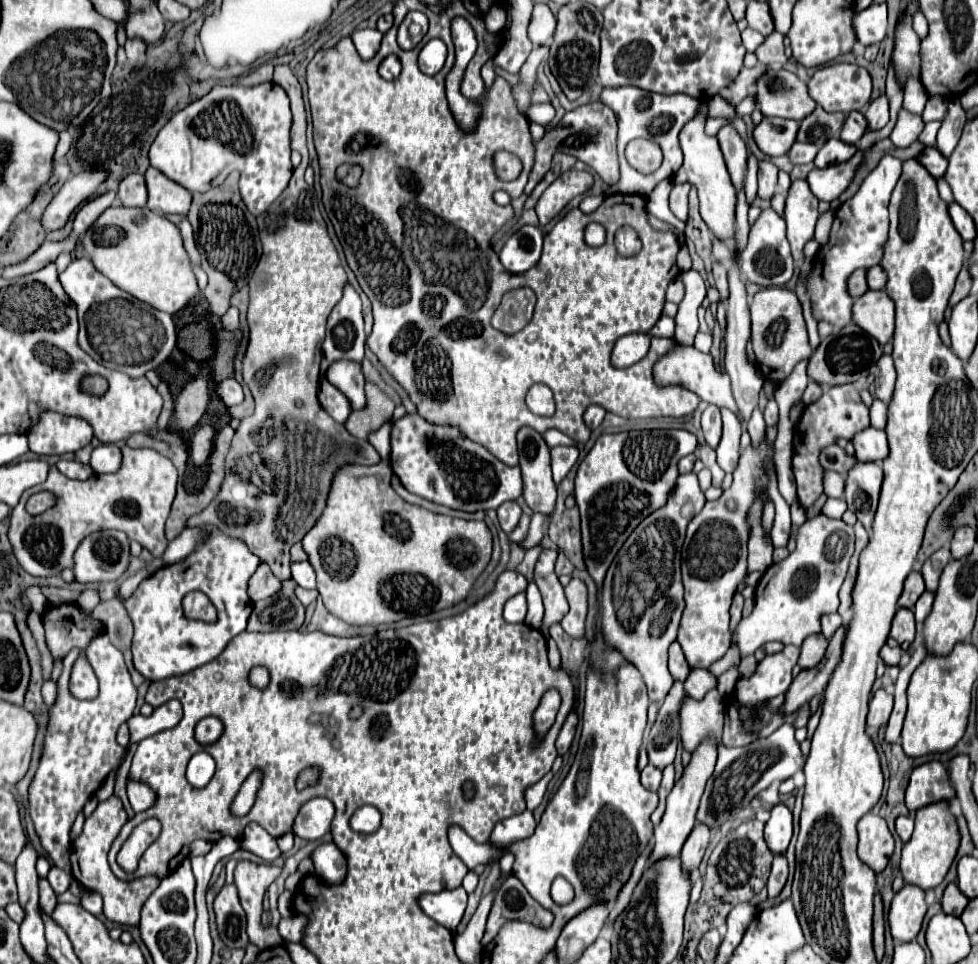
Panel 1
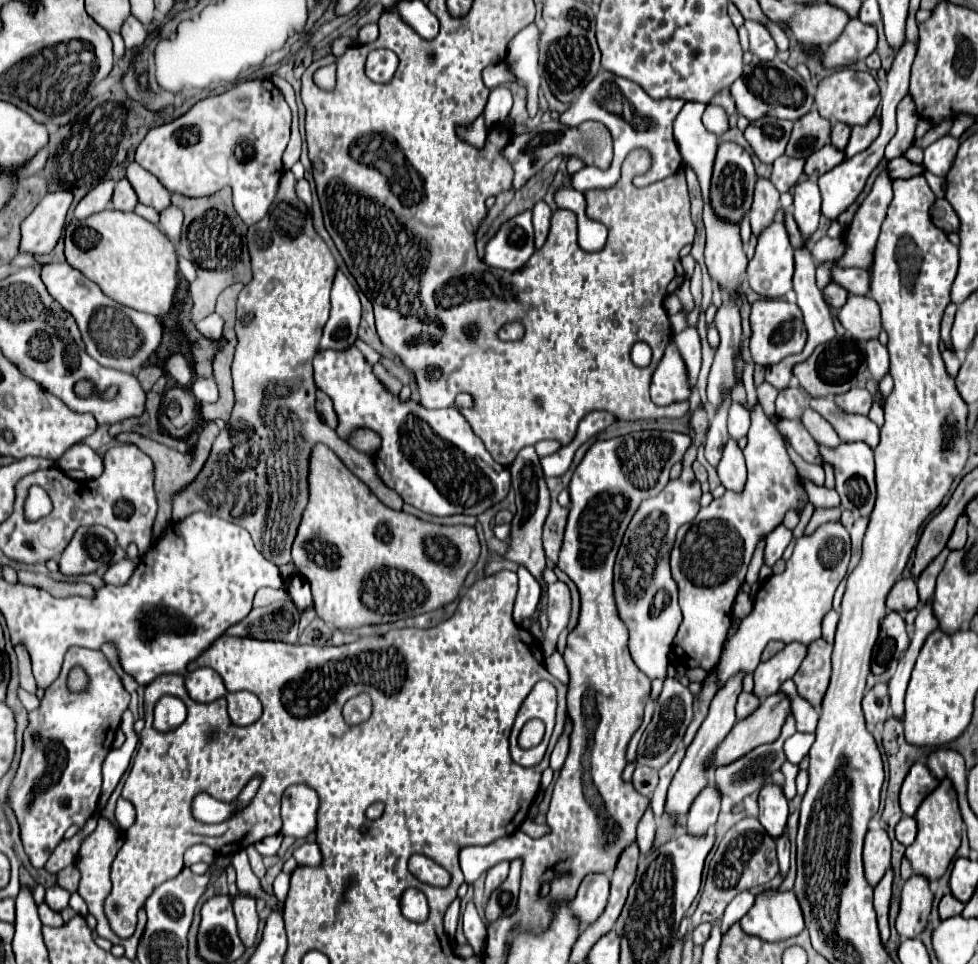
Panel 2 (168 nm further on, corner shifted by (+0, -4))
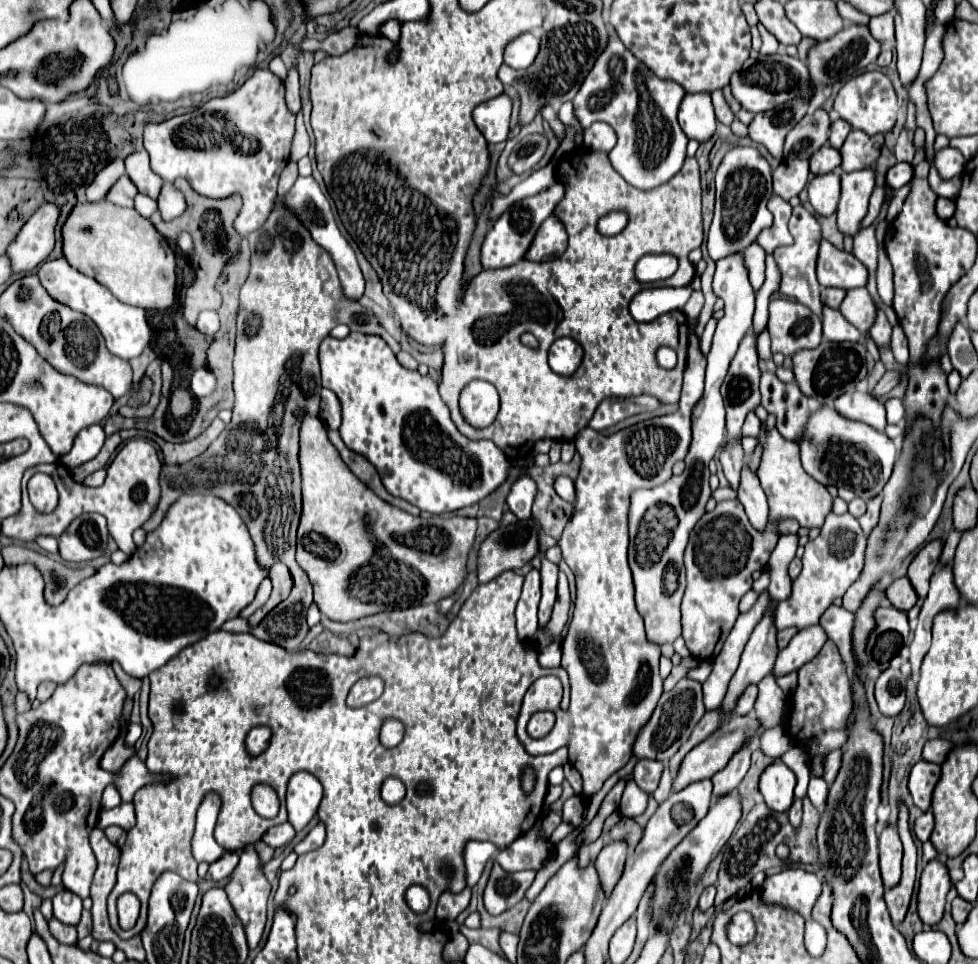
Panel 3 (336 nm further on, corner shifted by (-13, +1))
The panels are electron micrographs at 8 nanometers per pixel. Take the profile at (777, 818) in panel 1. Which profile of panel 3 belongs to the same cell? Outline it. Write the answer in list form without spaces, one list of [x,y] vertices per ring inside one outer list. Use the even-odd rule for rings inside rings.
[[[770,763],[760,775],[760,793],[774,811],[788,811],[794,801],[796,777],[784,763]]]

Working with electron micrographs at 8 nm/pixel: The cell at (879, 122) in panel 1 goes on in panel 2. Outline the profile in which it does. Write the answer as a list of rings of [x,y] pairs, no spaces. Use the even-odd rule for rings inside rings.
[[[873,116],[871,122],[867,122],[867,126],[853,126],[851,140],[845,148],[845,156],[851,158],[851,156],[863,152],[865,148],[869,148],[869,144],[879,136],[879,130],[881,130],[881,120],[877,116]]]

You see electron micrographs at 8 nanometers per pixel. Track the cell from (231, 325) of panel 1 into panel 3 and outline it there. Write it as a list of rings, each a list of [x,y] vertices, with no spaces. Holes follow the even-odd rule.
[[[202,311],[198,315],[198,321],[194,325],[202,335],[214,335],[220,327],[220,321],[218,321],[218,313],[216,311]]]

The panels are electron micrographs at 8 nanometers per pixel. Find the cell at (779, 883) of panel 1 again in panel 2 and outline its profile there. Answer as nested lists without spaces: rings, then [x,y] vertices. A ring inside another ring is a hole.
[[[787,832],[777,840],[777,860],[779,860],[779,874],[785,876],[789,870],[789,840]]]

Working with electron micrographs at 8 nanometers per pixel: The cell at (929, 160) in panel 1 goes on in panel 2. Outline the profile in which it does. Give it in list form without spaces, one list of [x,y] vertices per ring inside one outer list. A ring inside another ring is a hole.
[[[899,156],[899,158],[893,158],[889,162],[889,176],[893,180],[897,178],[911,178],[911,176],[921,176],[925,172],[925,166],[923,164],[915,164],[915,162],[909,162],[905,156]]]

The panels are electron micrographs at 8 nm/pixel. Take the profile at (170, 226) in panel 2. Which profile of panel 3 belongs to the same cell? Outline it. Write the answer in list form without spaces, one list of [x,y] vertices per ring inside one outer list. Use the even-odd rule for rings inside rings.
[[[164,183],[164,189],[160,189],[160,197],[156,199],[156,203],[164,221],[176,219],[186,209],[184,195],[172,183]]]

